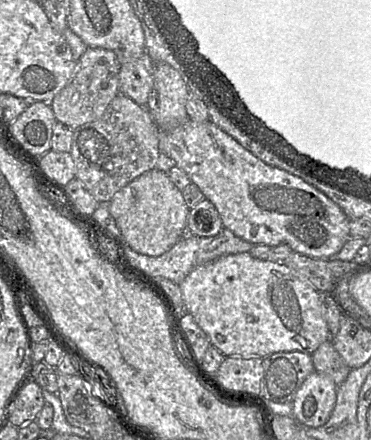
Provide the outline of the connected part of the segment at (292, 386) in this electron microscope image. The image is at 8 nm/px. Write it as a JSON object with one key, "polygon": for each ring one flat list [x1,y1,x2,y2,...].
{"polygon":[[278,352,263,358,264,376,259,396,265,401,292,402,304,380,315,371,310,354]]}

